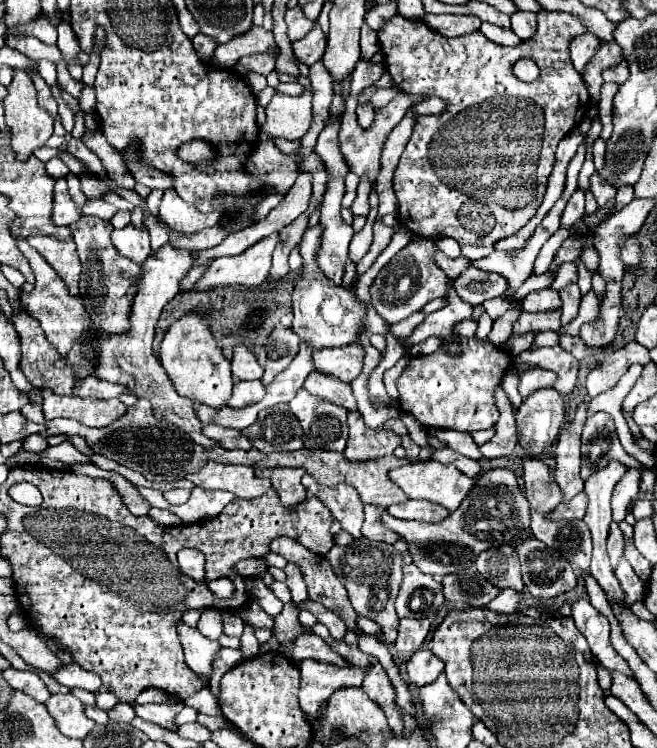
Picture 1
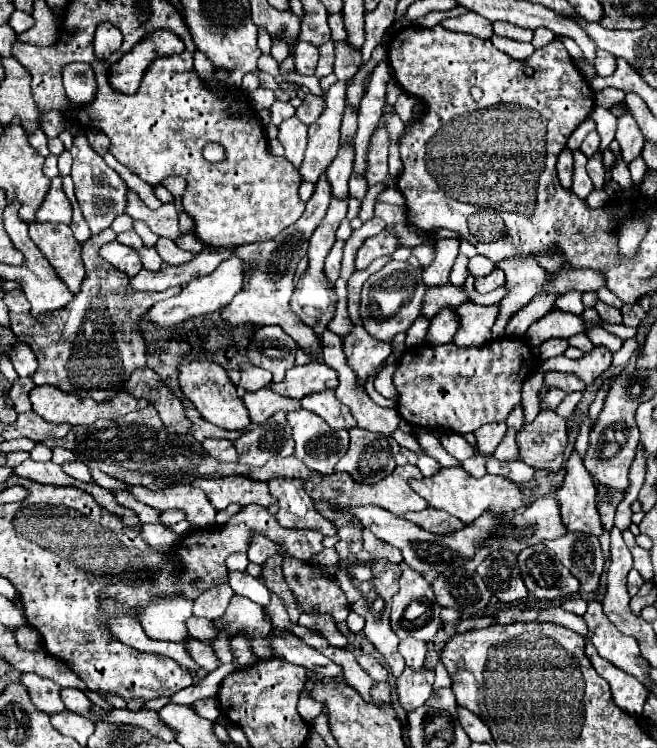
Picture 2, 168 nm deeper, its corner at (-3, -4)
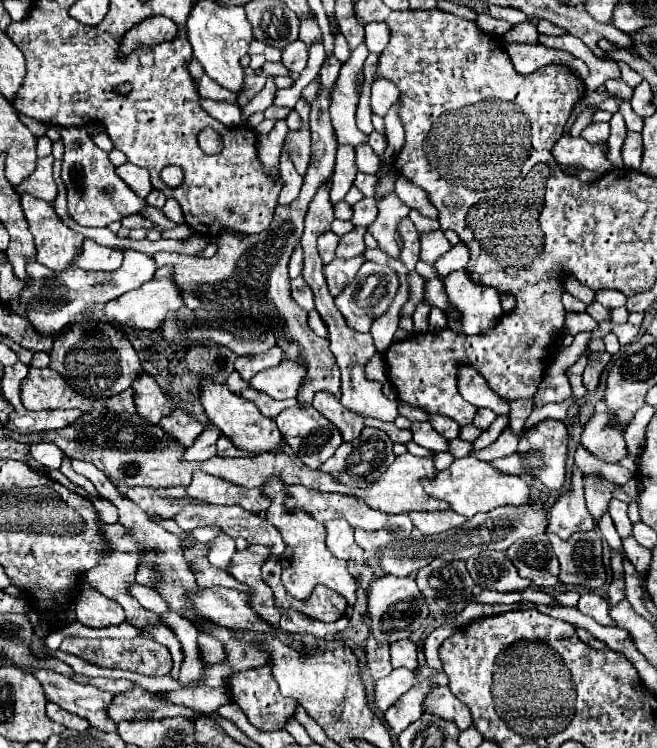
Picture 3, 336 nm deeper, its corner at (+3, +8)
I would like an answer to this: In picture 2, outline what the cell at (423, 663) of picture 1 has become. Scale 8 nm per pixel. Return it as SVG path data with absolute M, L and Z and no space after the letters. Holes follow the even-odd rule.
M404 668L404 672L398 676L398 700L404 706L404 710L414 710L422 706L430 694L434 684L434 670L430 668Z

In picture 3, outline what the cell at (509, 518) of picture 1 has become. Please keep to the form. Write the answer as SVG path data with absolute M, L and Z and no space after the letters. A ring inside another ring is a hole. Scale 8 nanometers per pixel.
M288 486L284 506L288 510L300 508L320 522L342 518L352 528L364 528L364 530L378 530L384 526L386 520L386 514L366 506L356 496L308 490L306 486Z

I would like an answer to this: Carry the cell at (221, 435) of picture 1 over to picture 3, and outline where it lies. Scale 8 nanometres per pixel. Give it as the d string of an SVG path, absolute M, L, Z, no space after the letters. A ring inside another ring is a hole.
M218 430L200 432L200 436L196 436L194 444L190 448L186 448L182 458L192 462L192 460L208 460L208 458L216 456L216 440L218 440L218 436L220 436Z

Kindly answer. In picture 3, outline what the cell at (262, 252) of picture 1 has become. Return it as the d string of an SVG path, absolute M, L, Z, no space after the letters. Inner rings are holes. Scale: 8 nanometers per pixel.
M152 278L144 282L140 288L126 292L124 296L110 300L104 304L104 322L116 324L122 328L132 328L132 330L156 330L160 322L166 318L168 310L178 310L182 308L184 302L180 300L180 290L172 284L168 278Z

